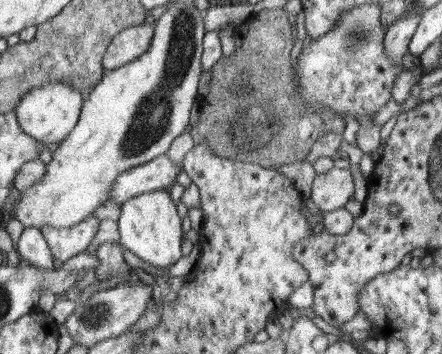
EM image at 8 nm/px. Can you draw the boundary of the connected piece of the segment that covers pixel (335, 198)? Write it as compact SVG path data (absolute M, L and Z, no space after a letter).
M330 168L329 172L317 174L312 184L310 198L320 211L334 211L353 199L354 180L349 168Z

